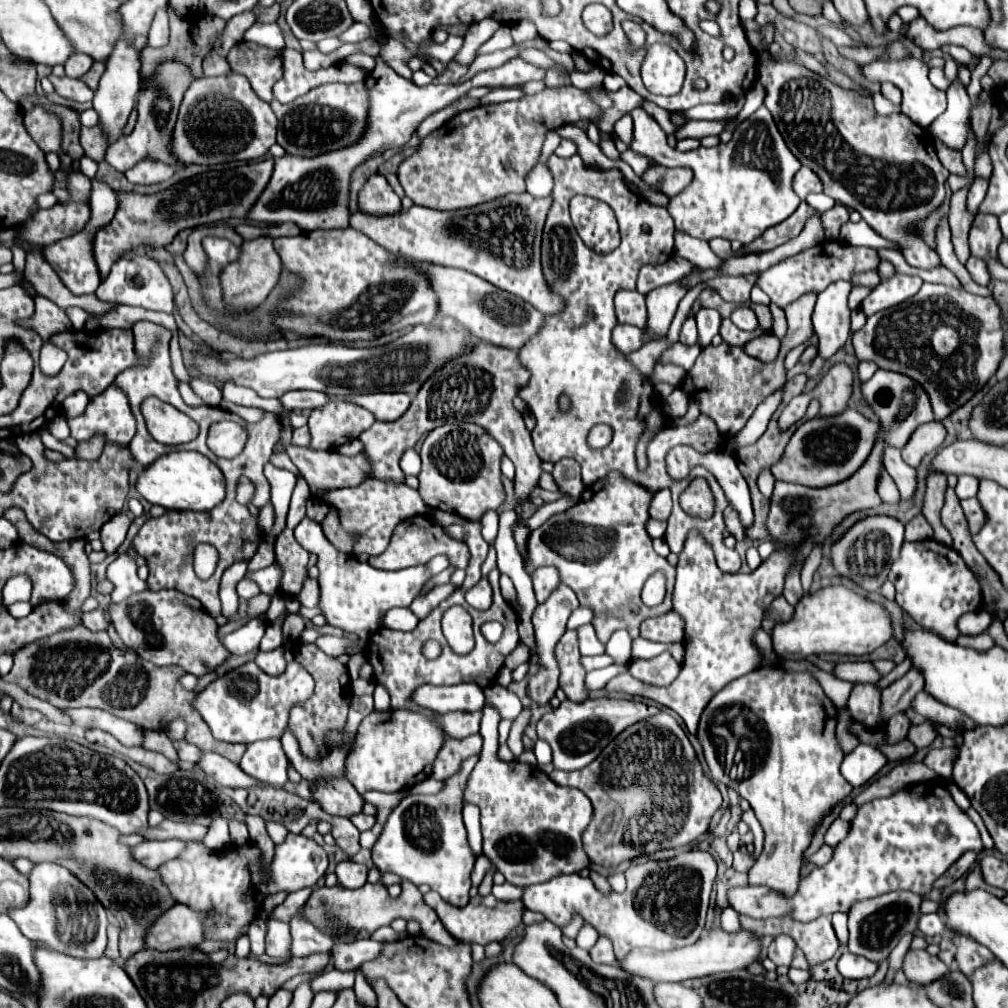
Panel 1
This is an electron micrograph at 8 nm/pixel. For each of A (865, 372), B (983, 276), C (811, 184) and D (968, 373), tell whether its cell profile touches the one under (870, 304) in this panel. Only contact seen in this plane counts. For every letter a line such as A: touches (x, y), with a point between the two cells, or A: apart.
A: apart
B: apart
C: apart
D: touches (899, 303)

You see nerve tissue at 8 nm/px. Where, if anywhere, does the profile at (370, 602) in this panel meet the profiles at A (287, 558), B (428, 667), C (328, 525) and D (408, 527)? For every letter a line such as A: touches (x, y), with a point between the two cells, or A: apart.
A: touches (300, 543)
B: touches (374, 633)
C: touches (331, 543)
D: touches (395, 569)

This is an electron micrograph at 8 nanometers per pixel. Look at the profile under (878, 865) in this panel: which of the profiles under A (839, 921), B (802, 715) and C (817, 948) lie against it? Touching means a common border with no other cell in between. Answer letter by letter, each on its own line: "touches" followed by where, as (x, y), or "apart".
A: touches (837, 912)
B: touches (777, 889)
C: touches (785, 916)

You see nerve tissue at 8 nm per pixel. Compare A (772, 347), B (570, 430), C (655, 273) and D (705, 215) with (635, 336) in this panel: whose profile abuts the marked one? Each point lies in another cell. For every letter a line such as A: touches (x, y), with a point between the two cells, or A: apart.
A: apart
B: touches (614, 343)
C: apart
D: apart

